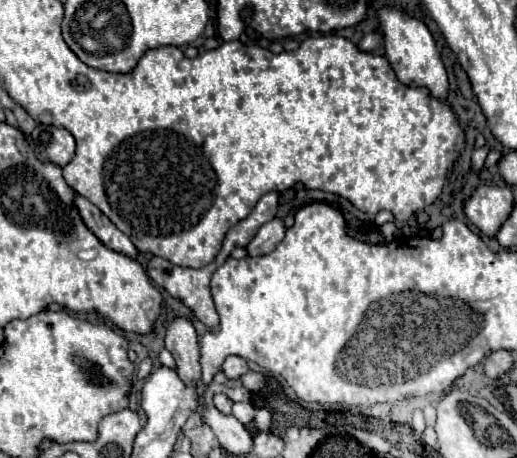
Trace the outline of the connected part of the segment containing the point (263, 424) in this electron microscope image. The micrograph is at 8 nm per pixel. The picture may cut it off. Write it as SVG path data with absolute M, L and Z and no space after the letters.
M266 408L257 409L254 418L256 428L261 432L267 432L271 426L271 414Z

